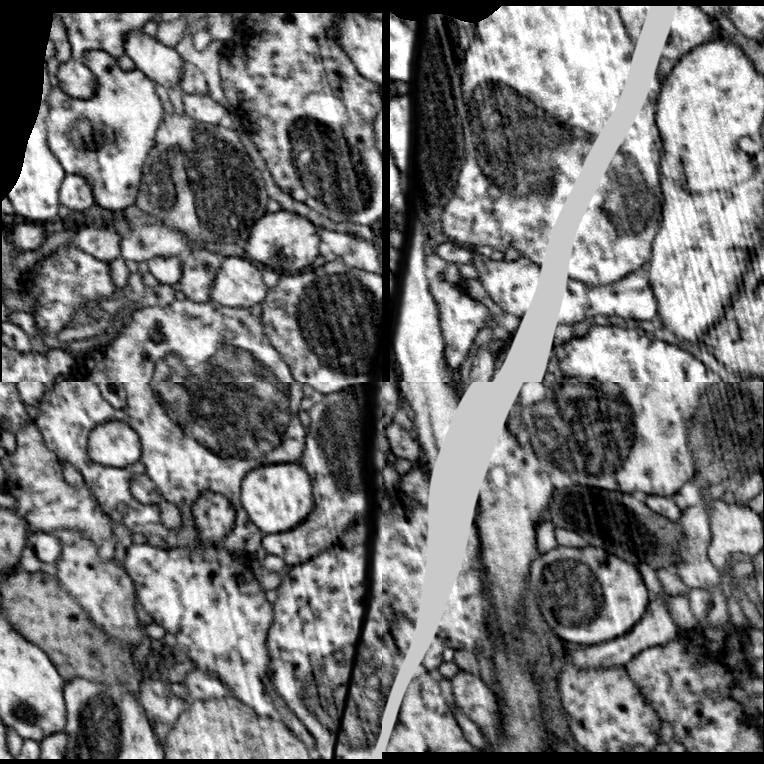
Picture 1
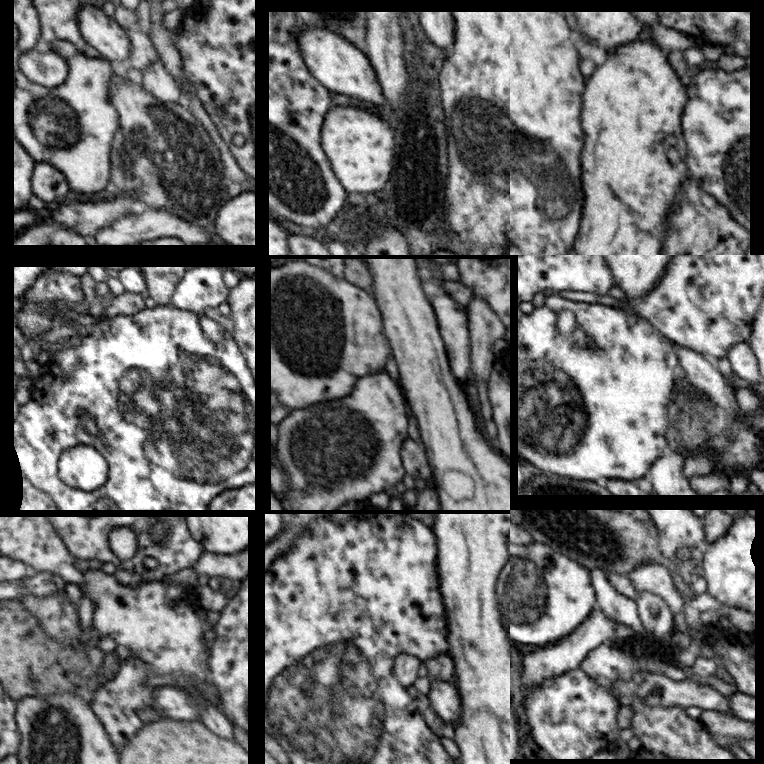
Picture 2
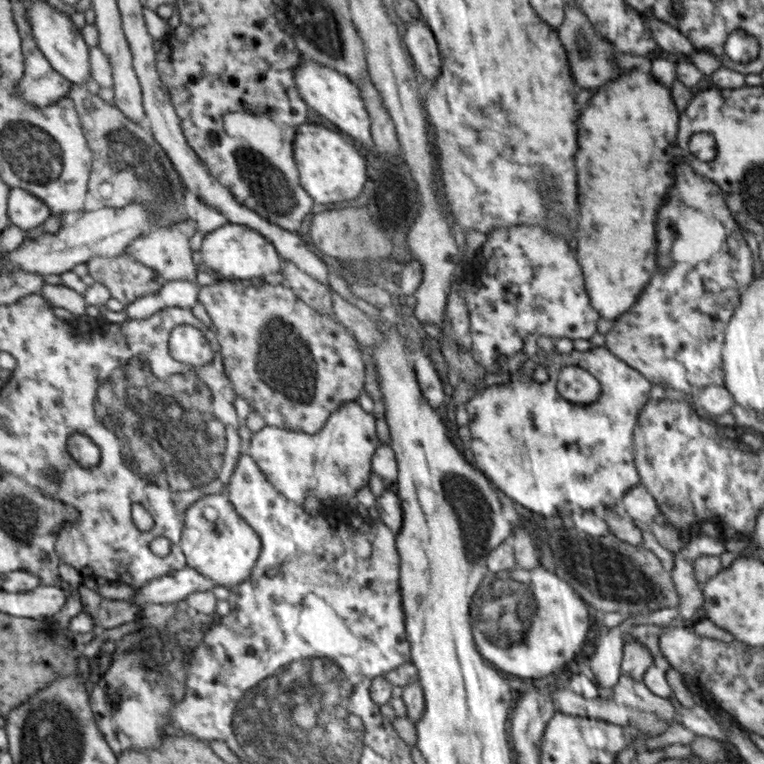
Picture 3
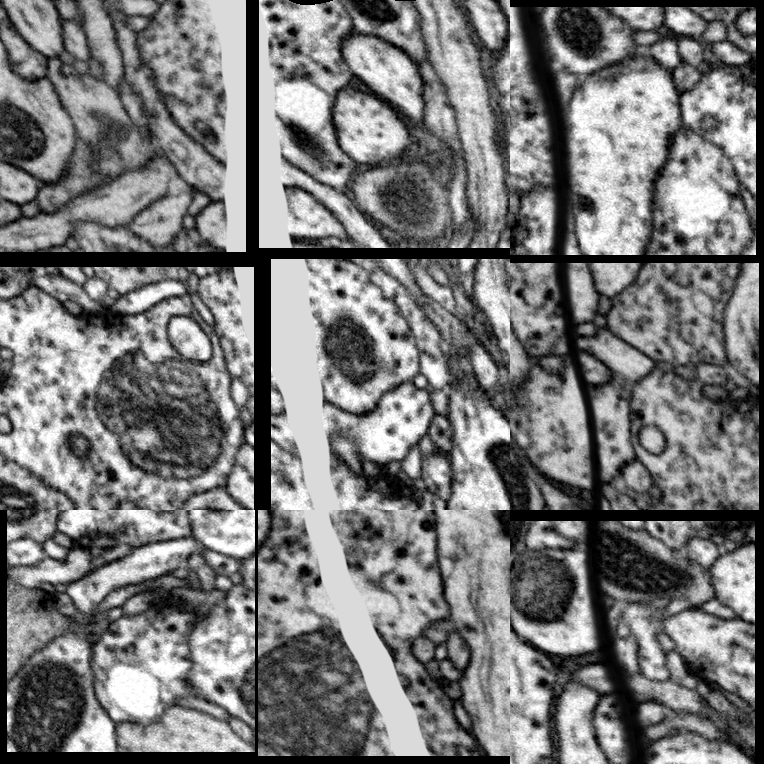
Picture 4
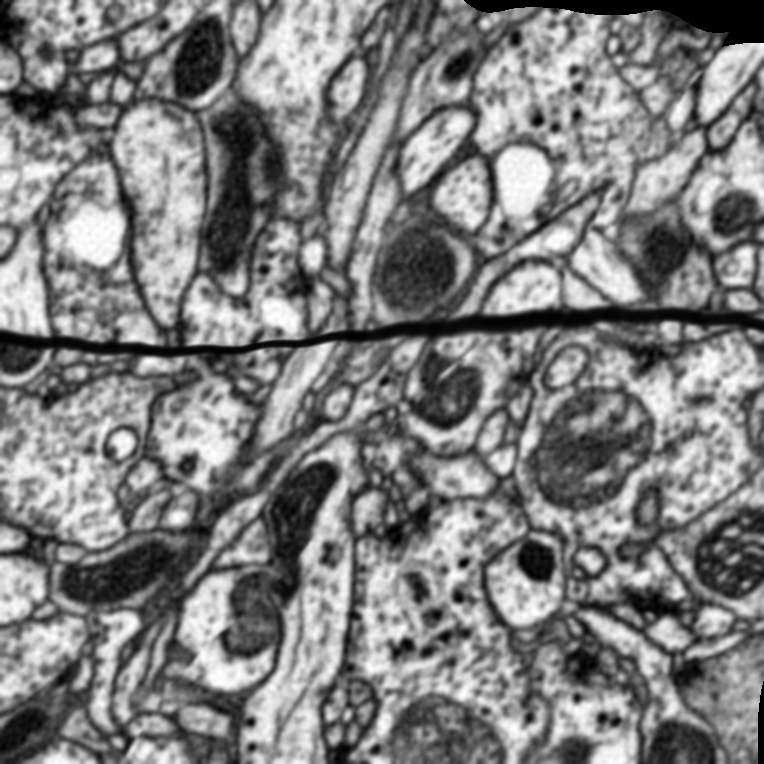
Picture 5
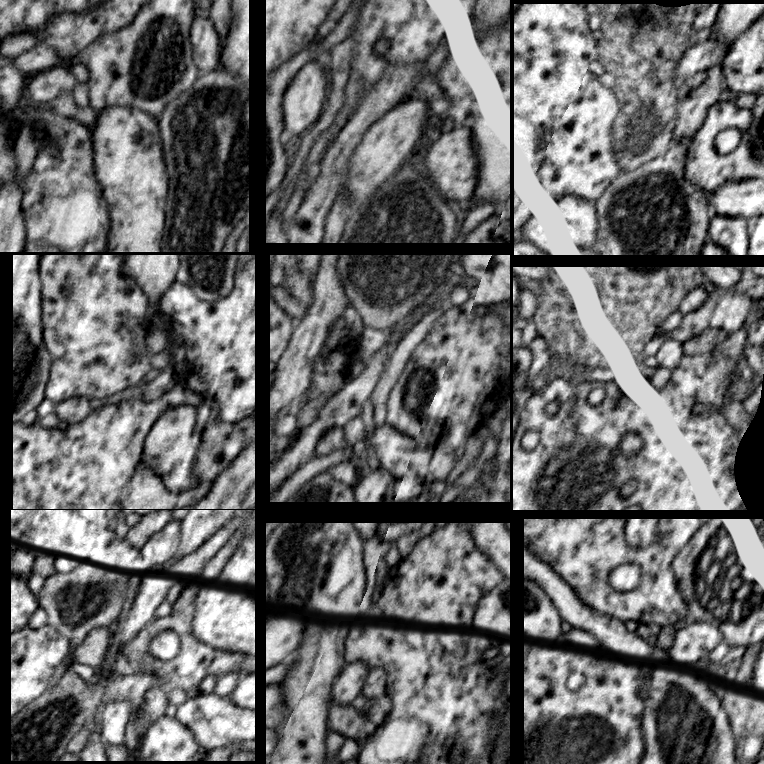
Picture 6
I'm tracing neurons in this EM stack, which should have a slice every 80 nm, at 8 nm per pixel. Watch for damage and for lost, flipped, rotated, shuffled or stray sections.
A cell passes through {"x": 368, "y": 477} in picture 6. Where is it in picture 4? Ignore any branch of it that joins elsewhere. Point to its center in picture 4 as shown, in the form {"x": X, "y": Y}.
{"x": 437, "y": 473}

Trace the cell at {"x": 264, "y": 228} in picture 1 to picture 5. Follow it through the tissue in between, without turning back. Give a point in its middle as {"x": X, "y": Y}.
{"x": 533, "y": 288}

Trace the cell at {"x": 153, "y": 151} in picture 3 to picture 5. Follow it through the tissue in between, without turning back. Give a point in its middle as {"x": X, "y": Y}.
{"x": 655, "y": 182}

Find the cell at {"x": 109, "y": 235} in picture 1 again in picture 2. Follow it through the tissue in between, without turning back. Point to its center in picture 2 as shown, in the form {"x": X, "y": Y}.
{"x": 22, "y": 274}

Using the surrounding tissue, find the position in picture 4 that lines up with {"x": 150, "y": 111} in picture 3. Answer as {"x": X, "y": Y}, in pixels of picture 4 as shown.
{"x": 135, "y": 88}

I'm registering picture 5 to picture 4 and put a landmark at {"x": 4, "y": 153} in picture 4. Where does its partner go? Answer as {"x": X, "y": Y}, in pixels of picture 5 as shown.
{"x": 746, "y": 237}

